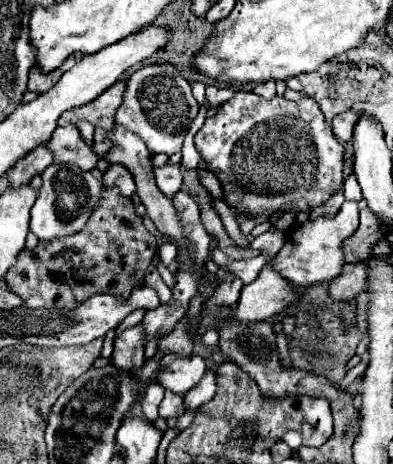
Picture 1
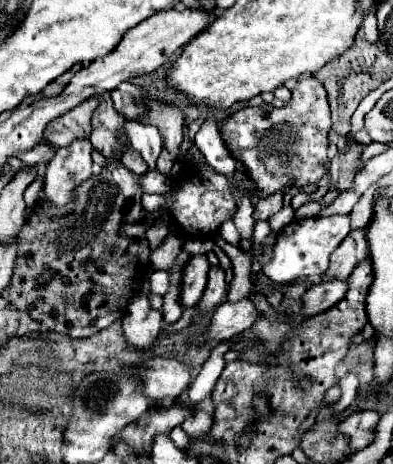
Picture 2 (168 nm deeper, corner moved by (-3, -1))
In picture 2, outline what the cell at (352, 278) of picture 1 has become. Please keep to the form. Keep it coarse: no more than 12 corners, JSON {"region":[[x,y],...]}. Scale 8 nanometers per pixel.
{"region":[[345,280],[311,286],[303,294],[303,316],[329,310],[347,292]]}

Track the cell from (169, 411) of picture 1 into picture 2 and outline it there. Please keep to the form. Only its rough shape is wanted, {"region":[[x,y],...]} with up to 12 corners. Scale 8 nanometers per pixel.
{"region":[[195,408],[195,414],[181,424],[191,438],[215,444],[207,436],[213,418]]}

